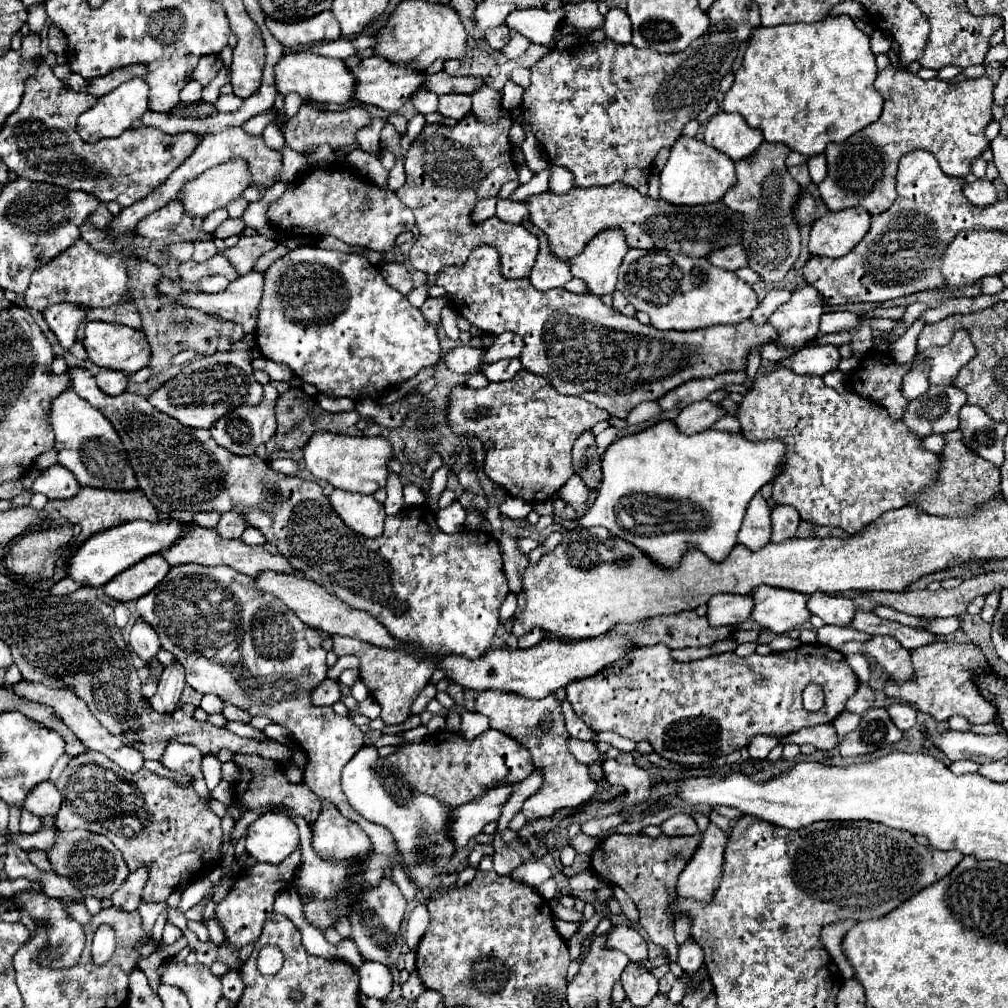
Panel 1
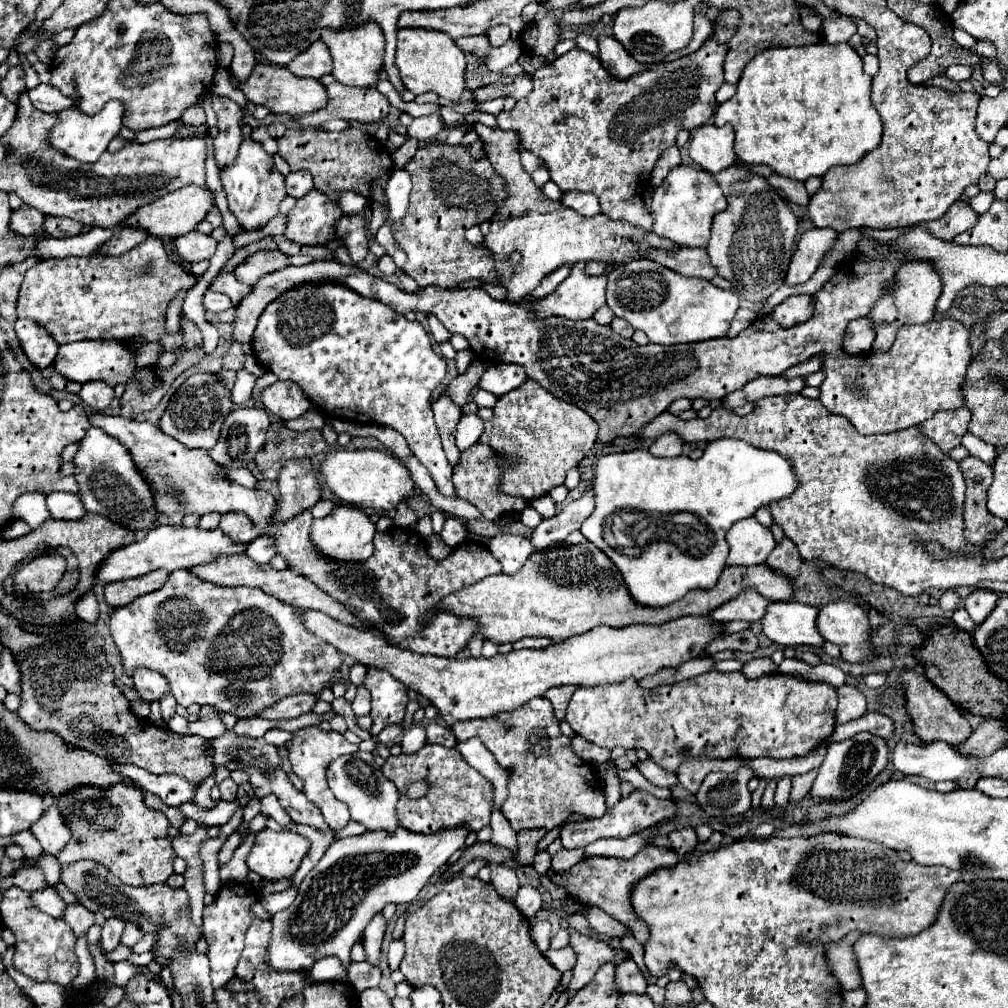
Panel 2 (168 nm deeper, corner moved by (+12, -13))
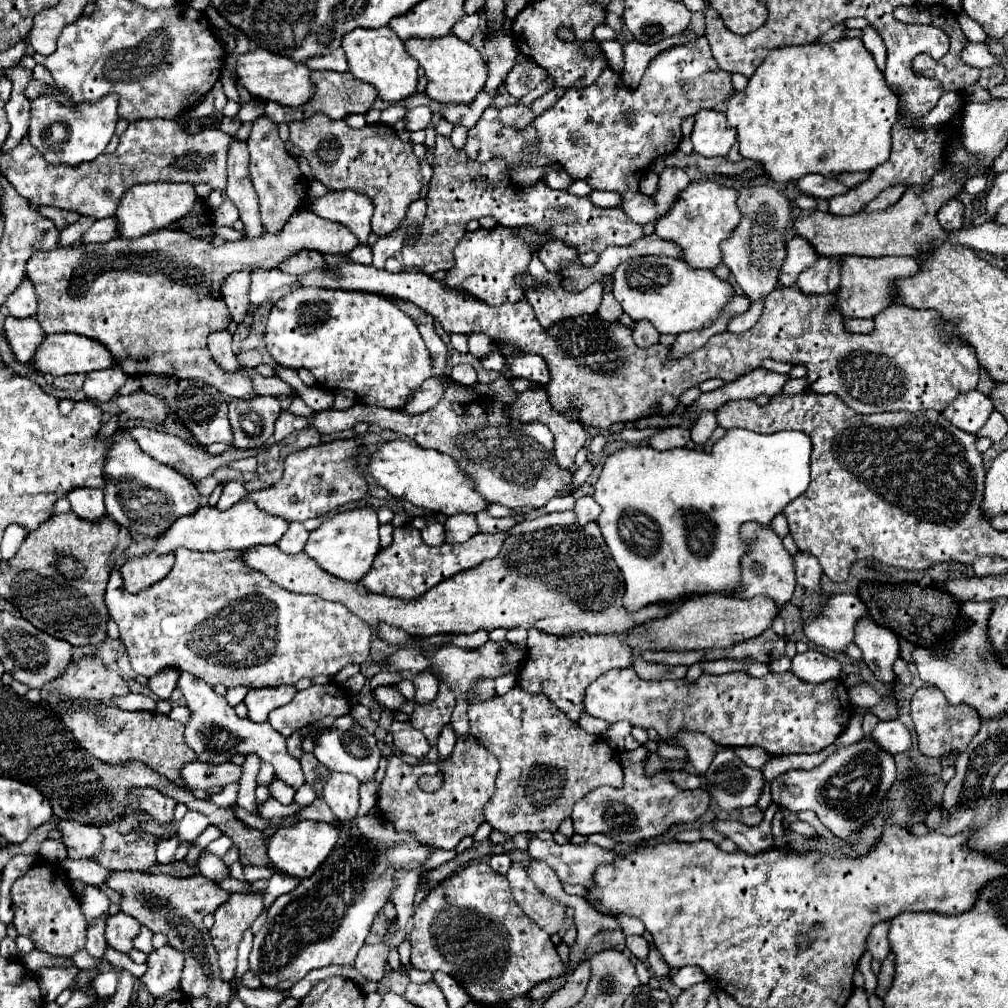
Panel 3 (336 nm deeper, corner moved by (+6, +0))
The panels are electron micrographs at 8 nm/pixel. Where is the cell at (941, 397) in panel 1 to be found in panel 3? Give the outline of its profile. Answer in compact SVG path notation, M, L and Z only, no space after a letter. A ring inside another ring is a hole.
M972 390L972 392L962 392L954 402L946 406L942 414L956 428L976 434L982 428L982 424L988 420L988 416L992 414L992 410L994 406L990 398L978 390Z

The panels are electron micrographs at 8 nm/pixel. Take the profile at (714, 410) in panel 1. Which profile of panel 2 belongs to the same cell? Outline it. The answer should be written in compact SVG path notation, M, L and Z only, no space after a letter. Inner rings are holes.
M676 433L662 435L650 445L650 453L654 457L678 457L682 453L682 439Z

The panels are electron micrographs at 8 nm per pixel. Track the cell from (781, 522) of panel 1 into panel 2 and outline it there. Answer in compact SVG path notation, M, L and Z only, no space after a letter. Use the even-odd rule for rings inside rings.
M784 539L782 543L776 545L776 549L770 553L766 565L772 571L778 571L780 575L788 577L790 581L794 581L800 575L800 565L802 565L802 557L796 549L796 545L790 539Z

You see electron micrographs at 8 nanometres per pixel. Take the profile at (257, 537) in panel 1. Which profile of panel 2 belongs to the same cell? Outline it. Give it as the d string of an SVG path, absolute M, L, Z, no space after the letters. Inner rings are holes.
M258 537L248 543L246 555L256 563L270 563L270 559L276 555L276 545L268 537Z

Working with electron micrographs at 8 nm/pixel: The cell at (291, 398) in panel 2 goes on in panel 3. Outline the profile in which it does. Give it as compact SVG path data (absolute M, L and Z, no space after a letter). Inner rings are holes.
M300 210L292 214L282 230L276 234L264 232L262 236L226 242L218 248L190 234L162 228L138 238L114 238L104 244L76 244L50 252L36 252L28 260L26 274L32 280L38 298L36 318L40 320L47 335L74 332L94 338L108 346L116 362L130 376L166 374L176 378L202 378L208 384L216 386L222 394L228 394L232 398L246 398L254 392L247 373L224 372L206 350L206 334L228 328L228 322L232 320L226 306L222 306L222 300L218 300L218 286L222 286L222 280L236 270L250 272L256 268L276 268L282 258L288 258L302 248L344 254L356 244L358 240L346 226L322 220L310 210Z

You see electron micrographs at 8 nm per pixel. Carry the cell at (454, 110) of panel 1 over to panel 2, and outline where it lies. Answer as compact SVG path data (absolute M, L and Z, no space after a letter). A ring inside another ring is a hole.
M426 115L426 117L416 117L412 121L412 125L408 127L408 137L414 137L414 139L430 139L434 137L438 131L442 129L442 121L436 117L436 115Z

